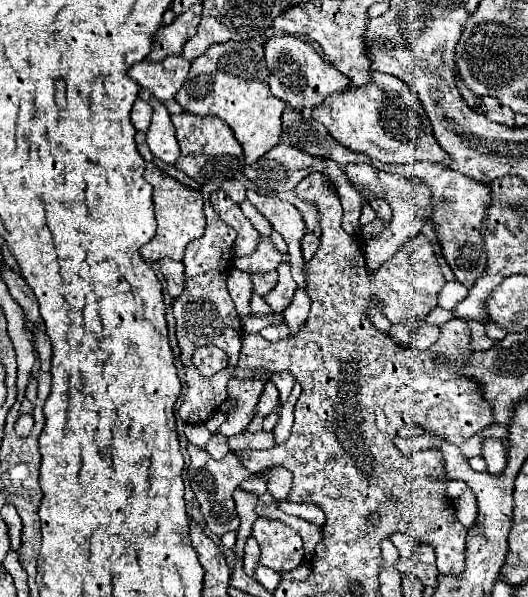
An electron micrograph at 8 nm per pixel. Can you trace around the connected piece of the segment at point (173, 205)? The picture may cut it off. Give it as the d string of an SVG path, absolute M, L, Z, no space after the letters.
M154 162L146 164L144 170L144 180L152 184L154 192L152 192L152 200L154 200L154 210L156 210L156 220L158 220L158 230L156 236L140 248L140 254L146 262L156 262L160 258L174 258L174 260L182 260L184 256L184 248L200 238L200 234L204 234L204 226L206 226L206 218L202 214L202 196L196 190L186 188L184 184L176 182L174 178L170 178L166 172L162 172L160 168L154 166Z

